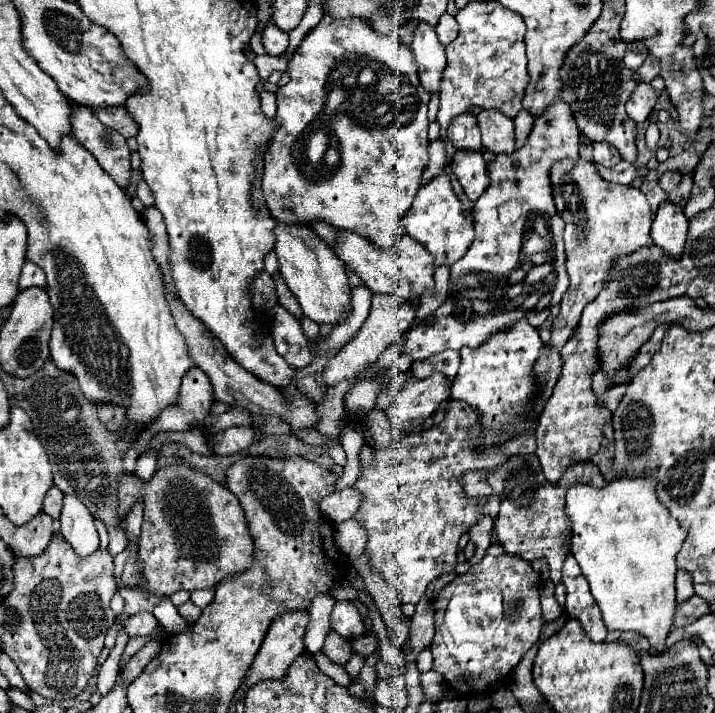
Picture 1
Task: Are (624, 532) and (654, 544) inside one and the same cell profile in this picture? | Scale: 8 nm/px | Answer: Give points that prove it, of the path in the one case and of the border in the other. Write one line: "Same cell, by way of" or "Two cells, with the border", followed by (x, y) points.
Same cell, by way of (636, 543)

